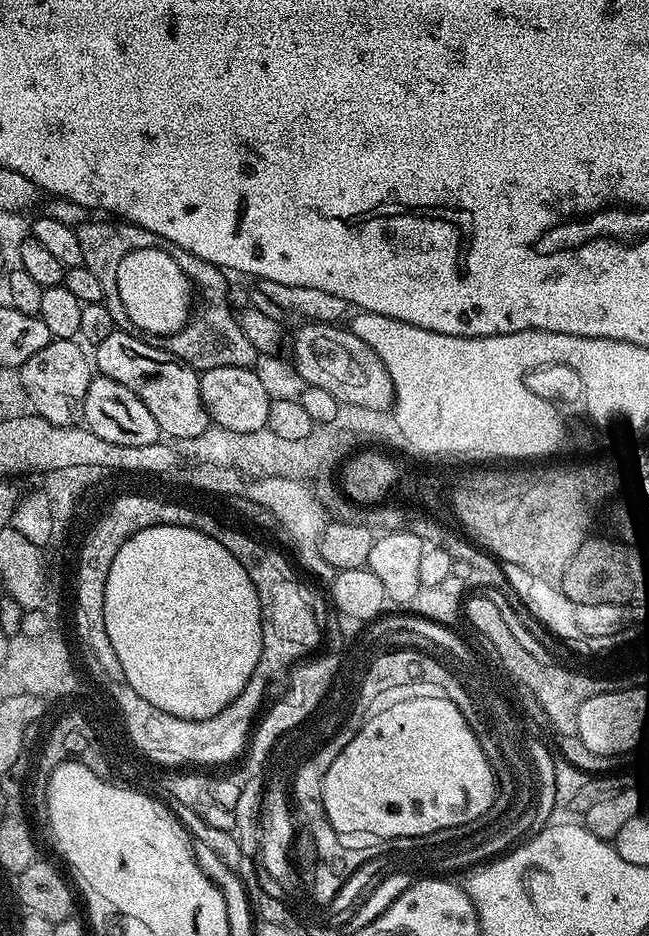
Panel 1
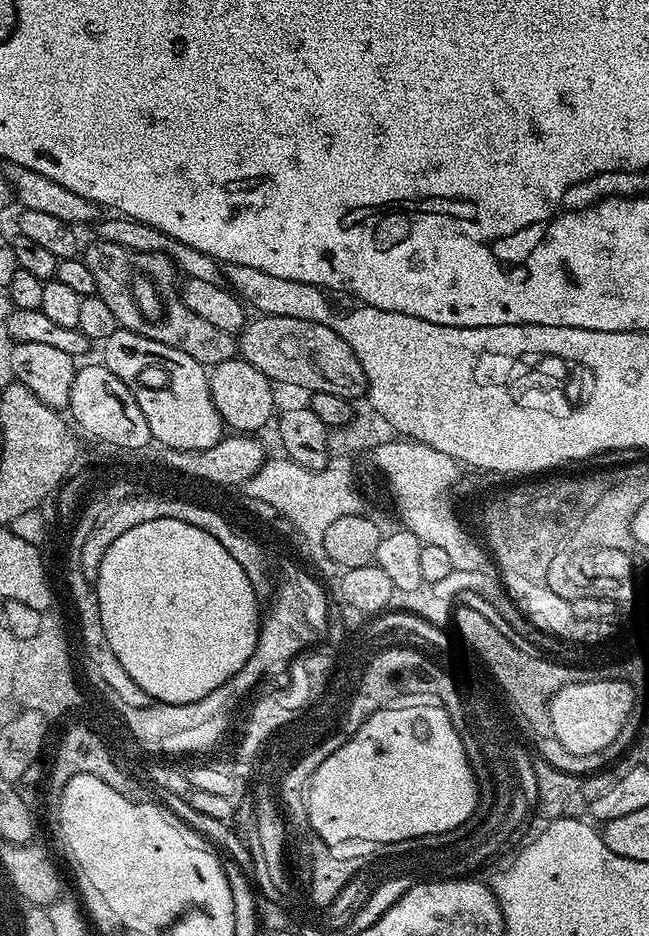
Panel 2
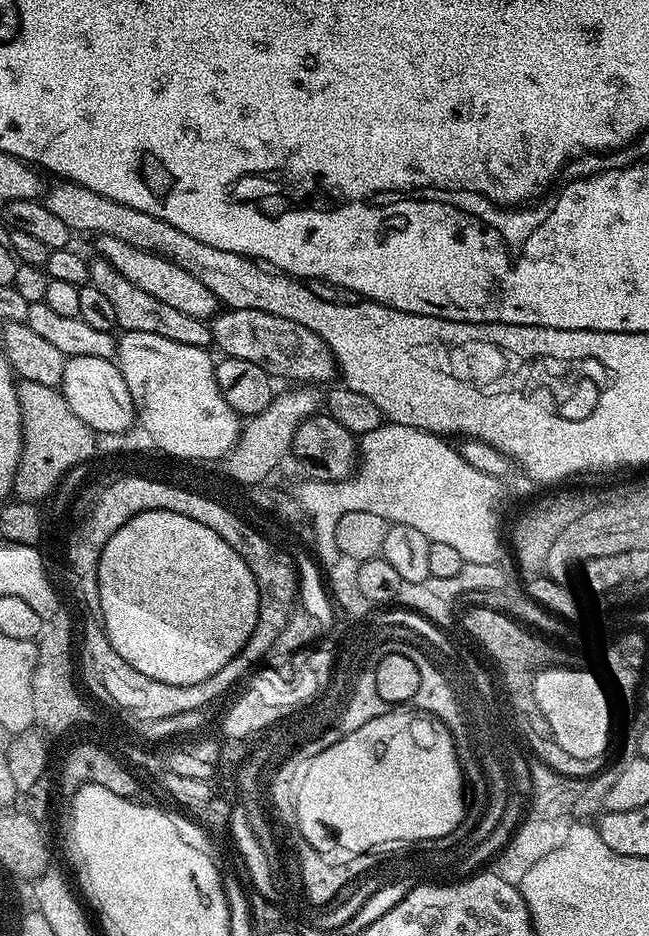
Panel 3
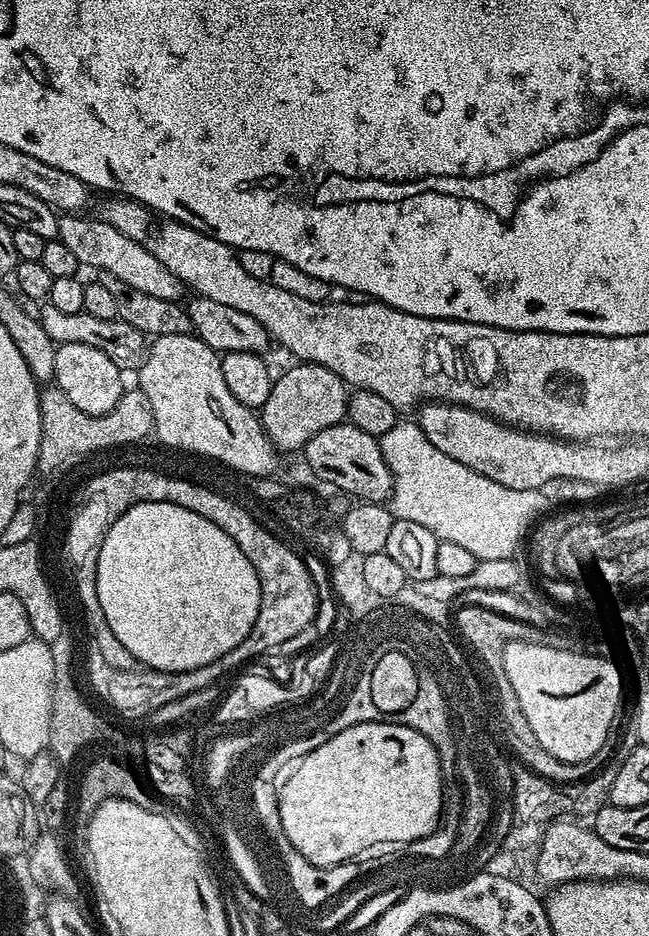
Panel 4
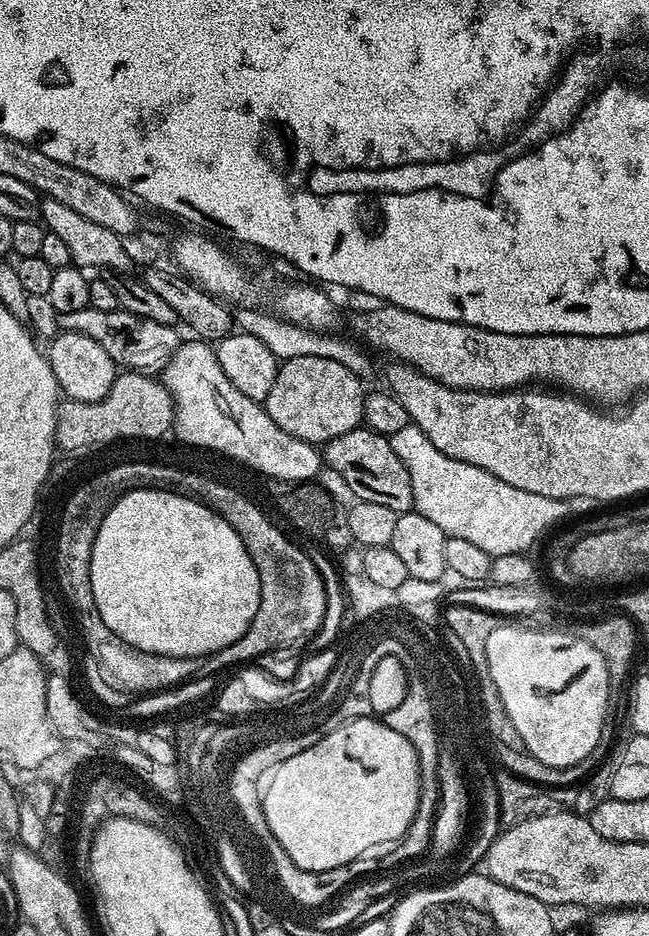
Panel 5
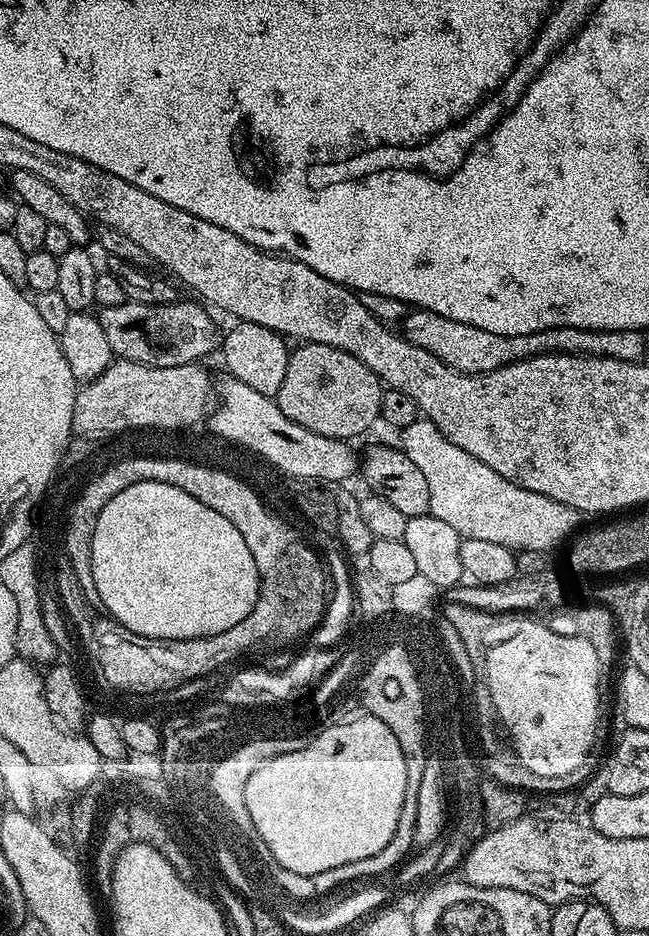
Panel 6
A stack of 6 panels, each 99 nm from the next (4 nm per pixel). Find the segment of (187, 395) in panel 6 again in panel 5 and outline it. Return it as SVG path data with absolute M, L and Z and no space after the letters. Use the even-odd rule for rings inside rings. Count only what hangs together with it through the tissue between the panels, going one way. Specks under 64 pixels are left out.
M121 371L114 386L98 402L71 400L61 409L60 440L68 448L92 444L92 441L110 440L121 435L152 435L160 432L169 418L168 397L159 379L143 372Z

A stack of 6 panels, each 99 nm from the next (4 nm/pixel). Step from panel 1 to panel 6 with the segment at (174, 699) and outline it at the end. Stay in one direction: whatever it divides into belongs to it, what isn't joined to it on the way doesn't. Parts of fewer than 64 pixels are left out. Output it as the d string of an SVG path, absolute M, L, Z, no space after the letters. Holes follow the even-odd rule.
M134 482L134 486L126 486L126 490L122 490L122 494L114 494L114 498L110 498L110 502L106 502L106 506L102 506L102 510L98 514L98 522L94 526L94 534L92 535L92 560L96 564L96 580L100 587L100 592L103 592L104 600L107 600L108 607L123 620L123 625L129 632L131 628L136 629L138 632L146 632L146 640L148 642L171 642L173 640L190 640L202 639L206 636L214 634L222 634L224 630L229 630L230 626L238 626L238 622L242 622L242 618L246 618L252 613L252 608L256 604L256 599L260 596L260 575L254 566L254 558L250 554L250 546L246 546L246 540L241 539L232 525L228 524L228 518L222 514L218 514L218 510L210 510L210 506L206 506L202 502L198 502L198 498L194 498L184 489L179 489L178 486L166 486L166 482Z

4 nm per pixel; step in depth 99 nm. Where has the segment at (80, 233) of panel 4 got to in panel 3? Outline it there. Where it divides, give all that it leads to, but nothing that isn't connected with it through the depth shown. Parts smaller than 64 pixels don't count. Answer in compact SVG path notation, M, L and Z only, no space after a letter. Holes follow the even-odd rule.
M97 236L93 242L97 250L96 254L101 259L110 262L127 281L133 282L139 289L158 298L160 302L199 320L211 319L219 311L220 303L217 297L198 278L182 270L177 263L130 246L129 243L122 242L120 238Z

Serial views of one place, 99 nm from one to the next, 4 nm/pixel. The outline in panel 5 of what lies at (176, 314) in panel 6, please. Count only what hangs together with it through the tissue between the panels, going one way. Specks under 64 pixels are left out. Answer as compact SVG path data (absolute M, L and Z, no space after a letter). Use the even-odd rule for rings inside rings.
M91 306L82 310L74 310L74 314L60 314L60 327L66 332L86 334L94 338L106 354L115 362L117 369L145 374L163 373L172 355L182 343L182 337L171 324L152 322L150 318L142 318L138 314L130 314L123 308L114 310L98 310Z

